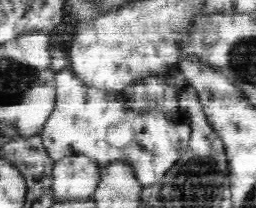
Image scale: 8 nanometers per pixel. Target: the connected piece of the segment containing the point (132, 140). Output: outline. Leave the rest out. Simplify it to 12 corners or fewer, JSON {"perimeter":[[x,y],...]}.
{"perimeter":[[57,71],[40,133],[55,161],[126,159],[142,187],[188,149],[188,116],[127,112]]}

